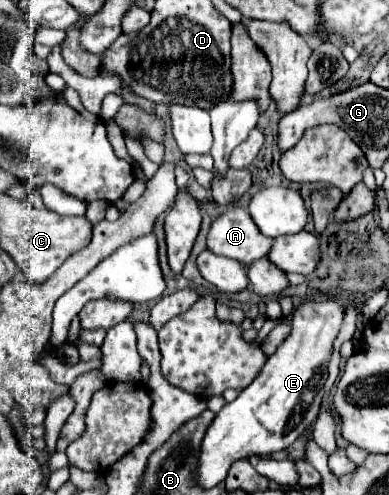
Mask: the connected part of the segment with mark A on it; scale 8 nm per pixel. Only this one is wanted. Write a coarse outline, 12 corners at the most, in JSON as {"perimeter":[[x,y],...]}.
{"perimeter":[[231,205],[211,225],[211,253],[249,267],[267,257],[249,211]]}

